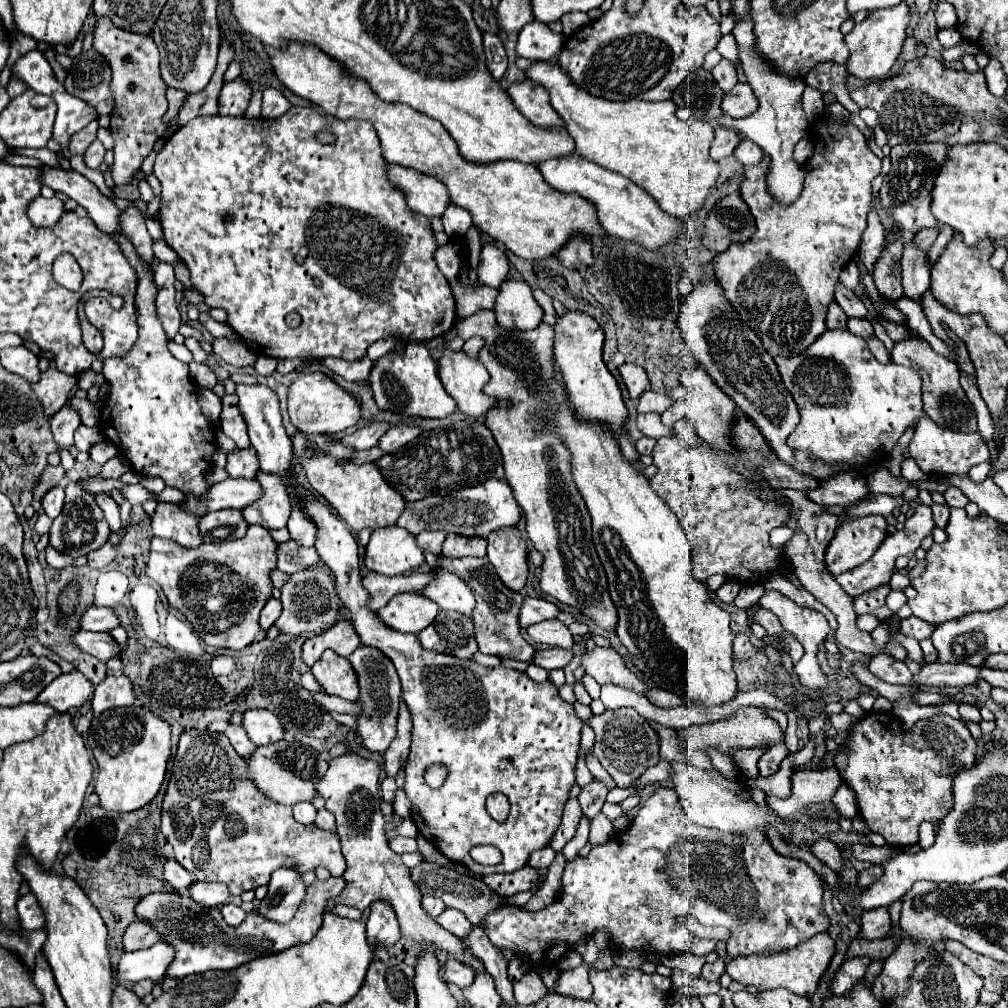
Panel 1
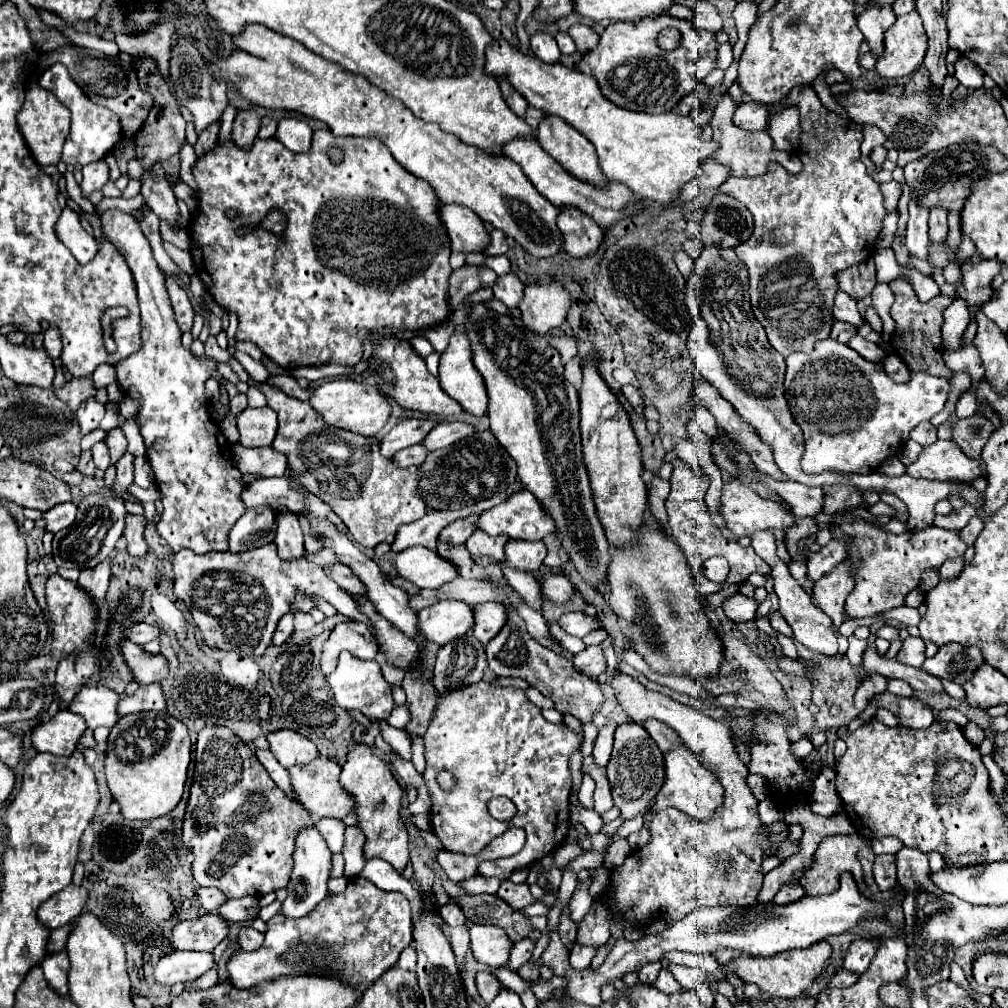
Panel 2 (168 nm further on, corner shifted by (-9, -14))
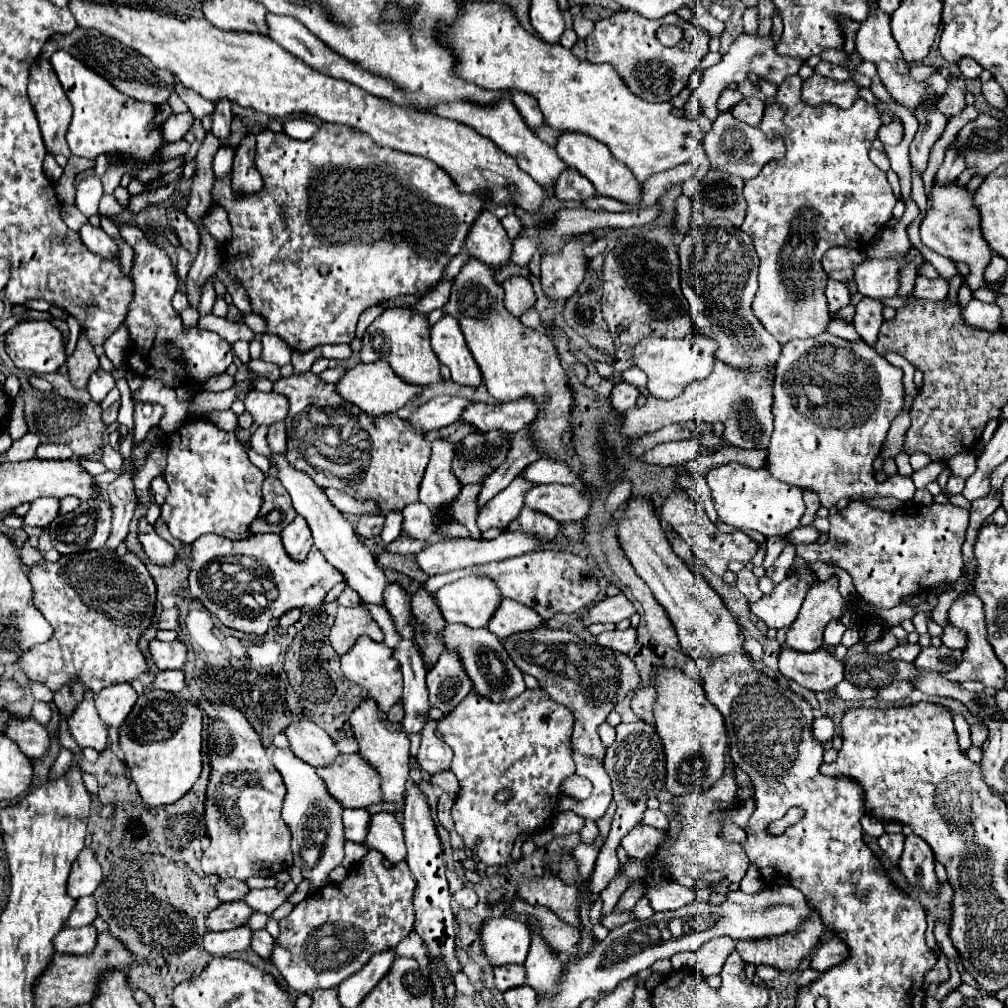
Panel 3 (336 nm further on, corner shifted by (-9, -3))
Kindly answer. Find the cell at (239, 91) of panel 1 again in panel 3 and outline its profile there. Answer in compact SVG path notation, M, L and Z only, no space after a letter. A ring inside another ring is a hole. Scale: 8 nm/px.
M246 135L234 155L232 191L236 191L236 195L256 193L263 187L263 179L254 165L254 155L256 155L256 137Z

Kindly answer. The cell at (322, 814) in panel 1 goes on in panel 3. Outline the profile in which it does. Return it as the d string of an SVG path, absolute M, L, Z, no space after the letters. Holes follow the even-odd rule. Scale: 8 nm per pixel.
M380 811L372 815L372 827L368 829L368 837L364 841L370 849L378 849L386 861L392 865L406 859L406 845L402 825L396 815Z

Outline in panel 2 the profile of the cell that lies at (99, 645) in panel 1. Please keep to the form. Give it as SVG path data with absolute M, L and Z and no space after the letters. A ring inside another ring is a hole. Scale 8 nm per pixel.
M120 642L120 650L122 650L122 656L124 656L130 672L132 672L134 682L154 684L168 676L166 660L160 654L152 656L152 654L144 652L142 646L132 644L132 642Z

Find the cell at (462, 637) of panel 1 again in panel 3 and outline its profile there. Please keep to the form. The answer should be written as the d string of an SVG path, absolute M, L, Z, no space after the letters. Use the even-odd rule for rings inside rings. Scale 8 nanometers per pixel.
M444 651L432 671L428 671L426 687L430 693L432 707L448 715L472 691L472 681L468 681L468 675L464 675L460 659Z

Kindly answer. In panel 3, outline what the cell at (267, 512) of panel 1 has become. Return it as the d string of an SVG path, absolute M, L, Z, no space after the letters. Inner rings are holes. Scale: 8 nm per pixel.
M298 515L280 535L286 553L294 561L304 561L308 557L308 551L312 547L312 533L308 531L308 523L304 523L304 517Z

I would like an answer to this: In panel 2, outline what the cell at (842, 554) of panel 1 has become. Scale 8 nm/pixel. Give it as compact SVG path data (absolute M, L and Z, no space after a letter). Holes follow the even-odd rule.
M840 562L834 570L824 574L814 586L812 602L824 610L836 624L842 624L844 600L854 588L854 570L848 562Z

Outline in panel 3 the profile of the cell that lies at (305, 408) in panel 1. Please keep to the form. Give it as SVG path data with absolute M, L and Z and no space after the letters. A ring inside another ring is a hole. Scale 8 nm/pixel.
M374 361L374 363L368 363L368 365L364 365L364 363L358 363L356 367L352 367L344 377L342 377L342 381L340 383L336 383L336 387L338 387L338 393L346 399L346 401L350 401L350 403L354 403L354 405L358 405L362 411L366 411L368 415L374 415L374 417L378 417L378 415L386 415L386 413L396 413L400 407L404 407L410 399L414 399L416 395L420 395L426 387L420 387L420 385L412 385L412 383L406 383L404 379L400 379L394 371L392 371L392 367L386 363L386 361Z

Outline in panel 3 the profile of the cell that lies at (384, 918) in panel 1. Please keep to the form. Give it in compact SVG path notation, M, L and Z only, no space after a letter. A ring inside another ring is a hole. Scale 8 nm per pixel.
M370 849L362 863L352 869L342 883L322 887L320 891L312 893L312 897L298 903L288 917L280 919L280 937L270 961L278 967L292 993L312 993L316 989L338 987L348 975L360 971L360 967L364 967L364 963L368 963L376 951L396 947L400 939L414 929L414 887L416 881L412 879L406 861L388 869L380 851ZM324 925L332 925L334 935L322 935Z

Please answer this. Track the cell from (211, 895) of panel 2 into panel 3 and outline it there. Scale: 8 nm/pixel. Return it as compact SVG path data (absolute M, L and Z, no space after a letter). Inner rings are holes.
M222 879L222 883L216 887L216 893L222 901L240 901L248 893L248 885L236 879Z

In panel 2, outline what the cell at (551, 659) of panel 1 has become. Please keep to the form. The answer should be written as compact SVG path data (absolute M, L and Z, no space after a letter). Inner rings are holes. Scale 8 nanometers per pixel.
M588 646L584 652L576 654L572 658L574 670L578 670L584 676L596 678L598 674L602 674L606 670L606 660L602 656L602 648L600 646Z

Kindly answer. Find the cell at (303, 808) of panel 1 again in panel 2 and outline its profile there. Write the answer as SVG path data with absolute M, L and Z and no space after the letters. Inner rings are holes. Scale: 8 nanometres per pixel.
M320 818L316 820L316 830L322 834L322 838L326 840L328 848L332 852L340 852L342 850L342 844L344 844L344 824L342 820L336 820L336 818Z

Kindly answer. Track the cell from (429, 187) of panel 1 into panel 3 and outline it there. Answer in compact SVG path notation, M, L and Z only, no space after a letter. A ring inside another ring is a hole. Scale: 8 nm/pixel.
M486 209L472 225L472 231L466 239L466 249L472 257L498 269L510 263L512 241L504 231L500 219L490 209Z

